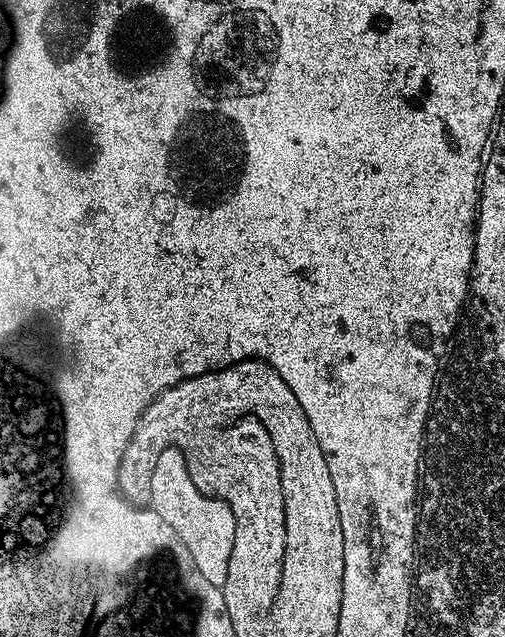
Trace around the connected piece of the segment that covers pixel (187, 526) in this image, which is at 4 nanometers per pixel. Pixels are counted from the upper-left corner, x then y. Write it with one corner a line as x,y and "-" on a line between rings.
175,498
171,506
163,506
163,515
158,518
168,528
171,527
174,539
181,545
184,553
191,557
191,565
199,571
199,579
204,585
212,584
215,590
222,589
229,574
229,558
235,537
235,519
231,507
226,504
219,508
218,502
209,502
207,510
199,512
197,504
187,498

